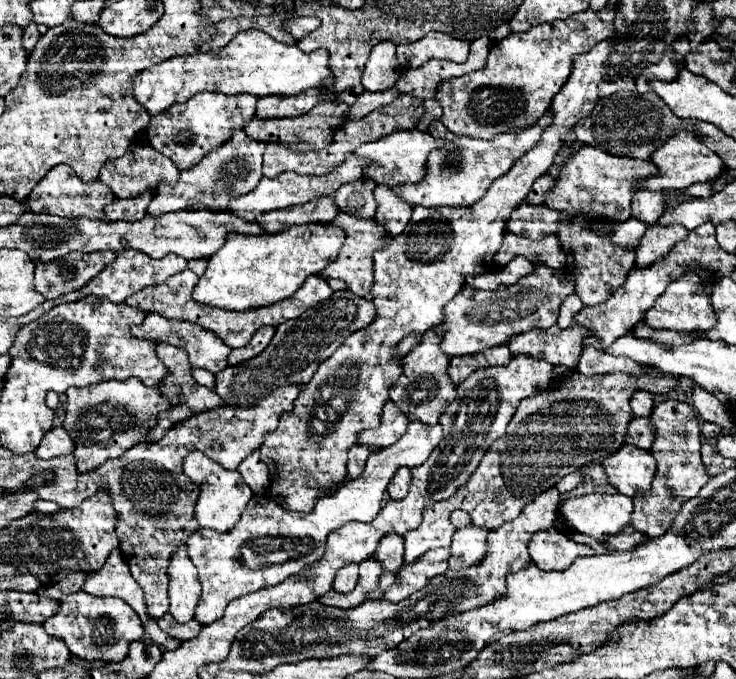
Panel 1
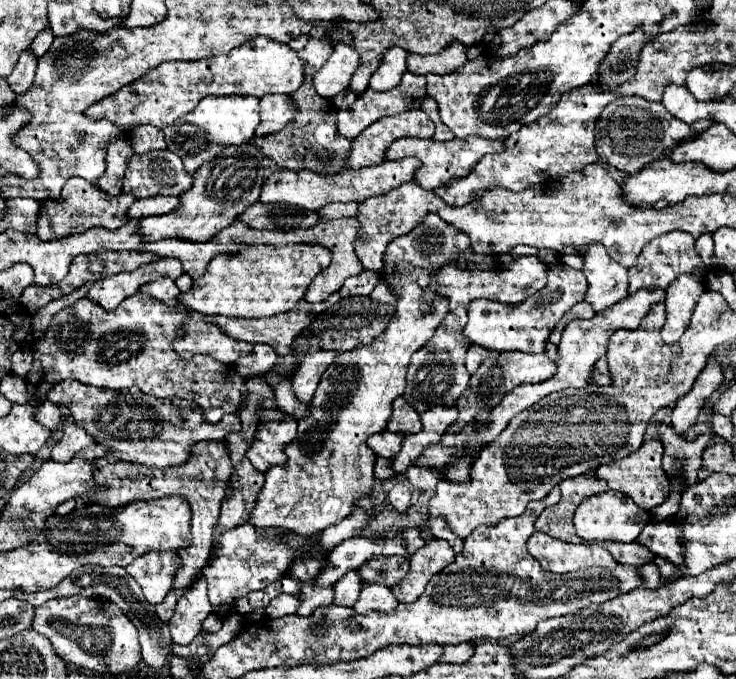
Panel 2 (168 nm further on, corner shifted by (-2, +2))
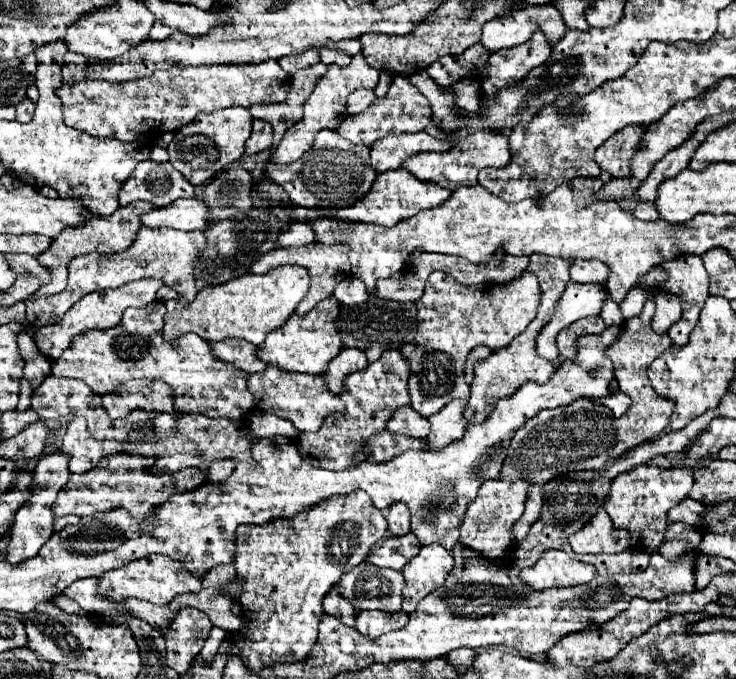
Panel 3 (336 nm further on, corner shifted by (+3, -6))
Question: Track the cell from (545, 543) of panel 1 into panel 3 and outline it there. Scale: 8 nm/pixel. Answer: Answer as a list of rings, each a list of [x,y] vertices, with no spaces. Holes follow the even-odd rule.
[[[545,550],[535,566],[523,568],[519,572],[519,578],[535,590],[545,590],[555,586],[587,584],[595,578],[595,574],[597,570],[593,564],[573,560],[563,550]]]

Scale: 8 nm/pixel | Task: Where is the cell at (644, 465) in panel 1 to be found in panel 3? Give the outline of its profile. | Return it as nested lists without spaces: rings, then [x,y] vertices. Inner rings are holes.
[[[641,464],[611,480],[611,490],[605,498],[605,510],[615,528],[625,528],[631,534],[631,550],[655,552],[663,542],[663,530],[667,530],[667,510],[677,506],[691,490],[691,468],[661,470],[651,464]]]

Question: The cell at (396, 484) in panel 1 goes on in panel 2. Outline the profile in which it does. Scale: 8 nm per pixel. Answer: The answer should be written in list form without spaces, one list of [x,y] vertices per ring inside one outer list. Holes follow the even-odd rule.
[[[396,482],[394,488],[392,488],[390,494],[388,494],[388,502],[390,502],[390,504],[394,506],[394,510],[398,510],[398,512],[406,512],[406,510],[408,510],[410,498],[412,498],[412,492],[410,492],[410,488],[408,488],[406,484],[402,484],[402,482]]]

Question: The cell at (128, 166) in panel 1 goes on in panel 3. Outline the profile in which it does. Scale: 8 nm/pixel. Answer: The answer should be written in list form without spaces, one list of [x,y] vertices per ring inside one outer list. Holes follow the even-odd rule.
[[[145,160],[137,164],[131,178],[121,186],[119,204],[127,206],[135,200],[143,200],[153,206],[167,206],[177,198],[193,196],[195,186],[191,186],[169,162]]]

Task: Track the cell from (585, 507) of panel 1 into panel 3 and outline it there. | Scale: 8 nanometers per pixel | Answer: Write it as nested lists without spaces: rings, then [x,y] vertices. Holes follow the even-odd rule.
[[[599,508],[591,520],[569,536],[569,544],[577,554],[591,554],[591,552],[605,552],[617,554],[631,546],[631,538],[627,530],[615,528],[609,514]]]

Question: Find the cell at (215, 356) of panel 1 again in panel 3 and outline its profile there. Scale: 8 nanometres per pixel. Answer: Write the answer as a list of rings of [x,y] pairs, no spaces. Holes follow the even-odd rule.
[[[225,338],[219,342],[209,342],[209,348],[215,354],[215,358],[221,358],[223,362],[233,364],[247,374],[263,372],[267,368],[267,364],[261,362],[255,354],[257,346],[243,338]]]

